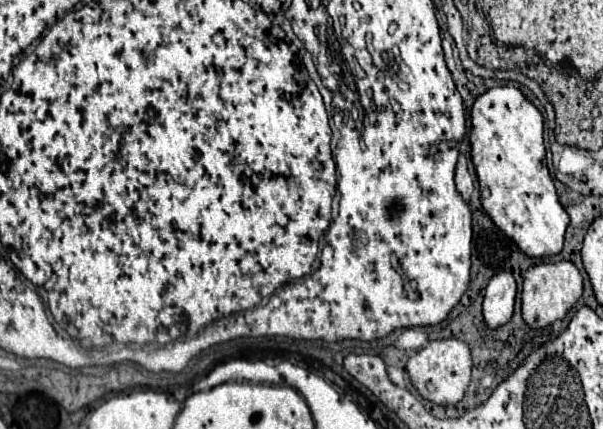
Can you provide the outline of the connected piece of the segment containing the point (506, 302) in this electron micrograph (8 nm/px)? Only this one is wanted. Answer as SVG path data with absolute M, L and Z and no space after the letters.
M507 271L497 273L491 277L489 285L485 287L485 323L487 327L495 329L505 323L509 323L513 315L513 303L515 303L517 285L513 275Z

